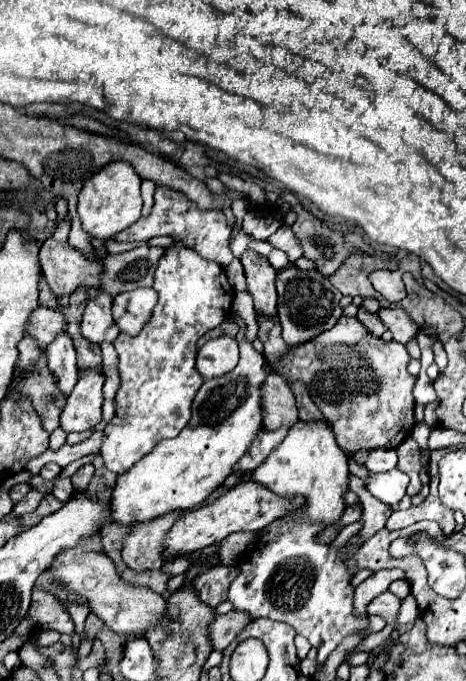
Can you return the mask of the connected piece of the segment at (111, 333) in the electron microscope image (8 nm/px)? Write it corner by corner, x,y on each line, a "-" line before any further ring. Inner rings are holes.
100,293
96,301
88,301
82,319
82,337
90,343
102,345
112,343
114,337
120,333
110,315
112,297
108,293

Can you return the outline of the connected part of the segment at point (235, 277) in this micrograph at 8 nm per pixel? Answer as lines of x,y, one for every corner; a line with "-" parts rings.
234,259
228,267
226,267
226,275
230,279
230,283
234,285
236,291
246,291
246,277
242,271
242,263
238,259

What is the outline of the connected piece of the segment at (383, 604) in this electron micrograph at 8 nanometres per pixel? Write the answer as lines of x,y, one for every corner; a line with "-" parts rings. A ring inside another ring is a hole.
386,591
386,593
378,595
376,599
372,599
372,601
368,603
368,613
370,613
370,615
382,615
388,625
394,625
396,619
398,619
400,603
402,603
402,601
400,601
394,593

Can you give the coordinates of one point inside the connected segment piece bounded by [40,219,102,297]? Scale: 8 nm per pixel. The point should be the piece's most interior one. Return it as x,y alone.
63,268

